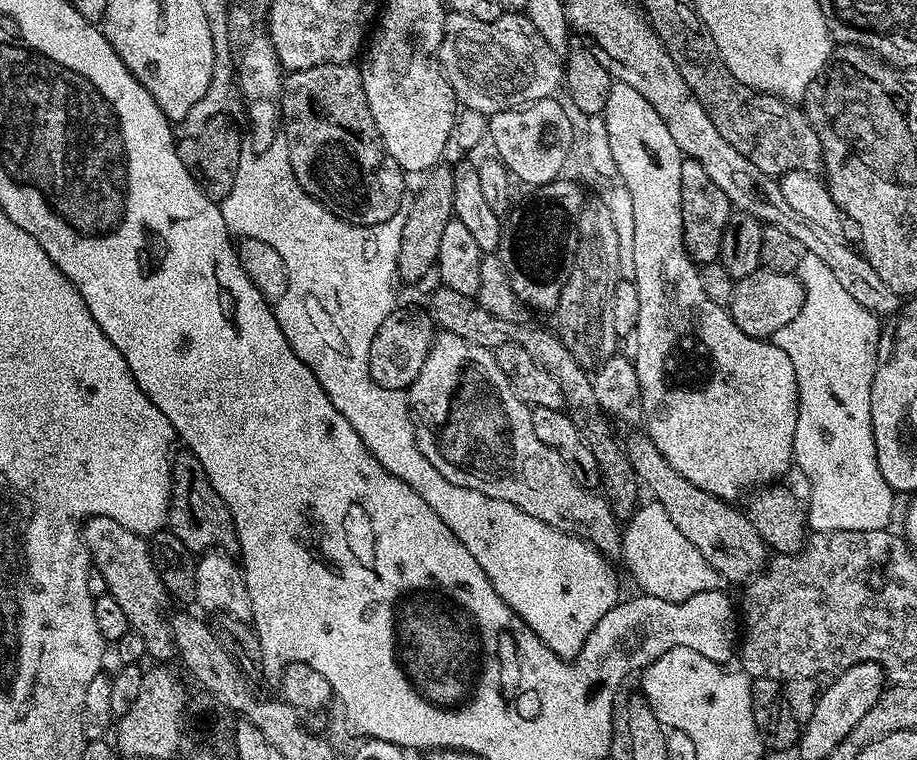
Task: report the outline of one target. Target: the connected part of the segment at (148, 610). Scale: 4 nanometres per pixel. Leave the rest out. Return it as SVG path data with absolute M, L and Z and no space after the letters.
M94 515L88 517L81 525L81 536L84 545L88 550L89 559L93 567L99 570L102 578L105 579L108 593L118 602L118 606L125 611L129 627L136 633L140 634L143 641L146 643L146 654L157 661L161 656L169 655L174 651L174 638L172 632L166 626L164 614L166 612L165 606L168 603L168 595L164 584L161 582L160 576L157 574L156 567L153 564L151 545L149 541L124 527L120 522L114 521L114 518L108 518L105 515Z

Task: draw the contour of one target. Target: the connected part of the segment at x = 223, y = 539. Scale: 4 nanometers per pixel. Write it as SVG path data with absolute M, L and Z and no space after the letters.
M187 450L177 451L171 457L171 462L172 497L168 507L167 531L182 538L182 546L186 546L193 554L203 554L213 550L235 553L238 545L234 518L230 518L226 502L222 502L218 490L214 490L210 478L206 478L202 462L198 462L198 458L194 458L194 454Z

